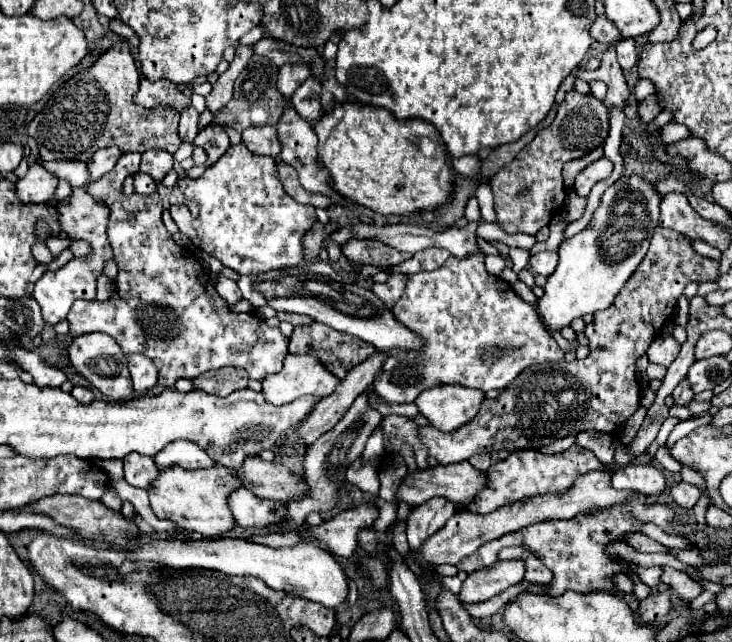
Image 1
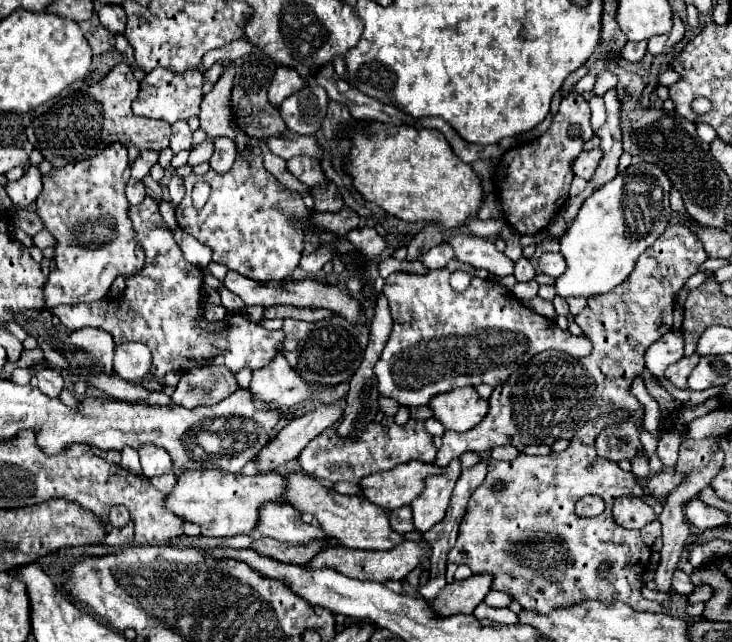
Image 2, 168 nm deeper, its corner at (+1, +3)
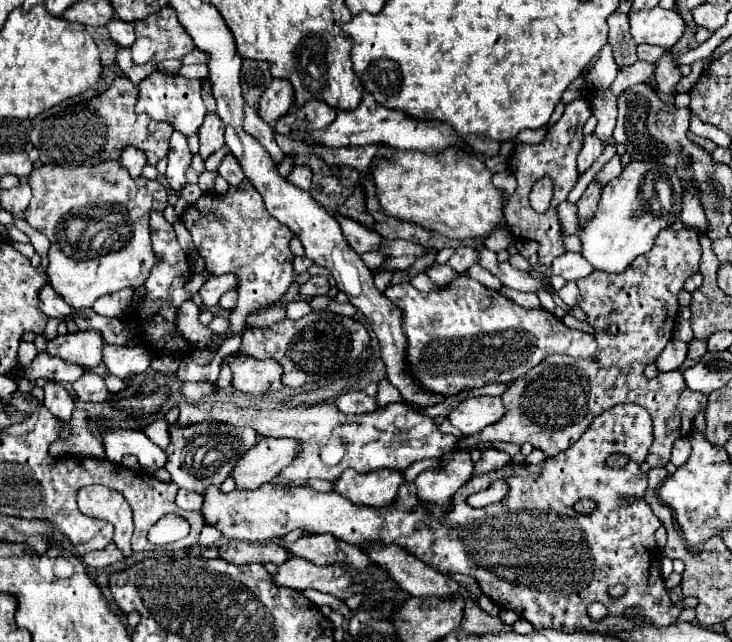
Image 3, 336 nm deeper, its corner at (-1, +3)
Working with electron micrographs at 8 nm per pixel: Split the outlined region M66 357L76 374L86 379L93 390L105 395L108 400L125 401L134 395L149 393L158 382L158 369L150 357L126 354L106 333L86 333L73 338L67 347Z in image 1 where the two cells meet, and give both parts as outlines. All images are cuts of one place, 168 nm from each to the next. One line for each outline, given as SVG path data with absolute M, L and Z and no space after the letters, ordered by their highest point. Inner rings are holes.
M96 332L75 337L67 347L66 357L76 374L86 379L93 390L105 395L108 400L125 401L136 395L127 369L128 354L121 350L110 335Z
M128 354L127 369L131 374L136 395L149 393L158 382L158 369L150 357L142 354Z

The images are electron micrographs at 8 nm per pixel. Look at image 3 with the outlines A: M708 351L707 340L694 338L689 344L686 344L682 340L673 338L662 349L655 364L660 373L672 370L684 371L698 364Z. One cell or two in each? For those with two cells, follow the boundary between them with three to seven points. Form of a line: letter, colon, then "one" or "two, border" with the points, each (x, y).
A: two, border (688, 344), (685, 358), (679, 369)

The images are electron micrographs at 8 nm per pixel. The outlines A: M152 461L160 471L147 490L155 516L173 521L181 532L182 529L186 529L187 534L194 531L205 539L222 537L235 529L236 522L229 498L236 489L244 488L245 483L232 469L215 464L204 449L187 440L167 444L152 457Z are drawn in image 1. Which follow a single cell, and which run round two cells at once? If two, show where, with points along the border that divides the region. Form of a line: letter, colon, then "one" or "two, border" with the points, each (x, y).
A: two, border (215, 464), (192, 470), (186, 470), (178, 465), (174, 465), (160, 472)

